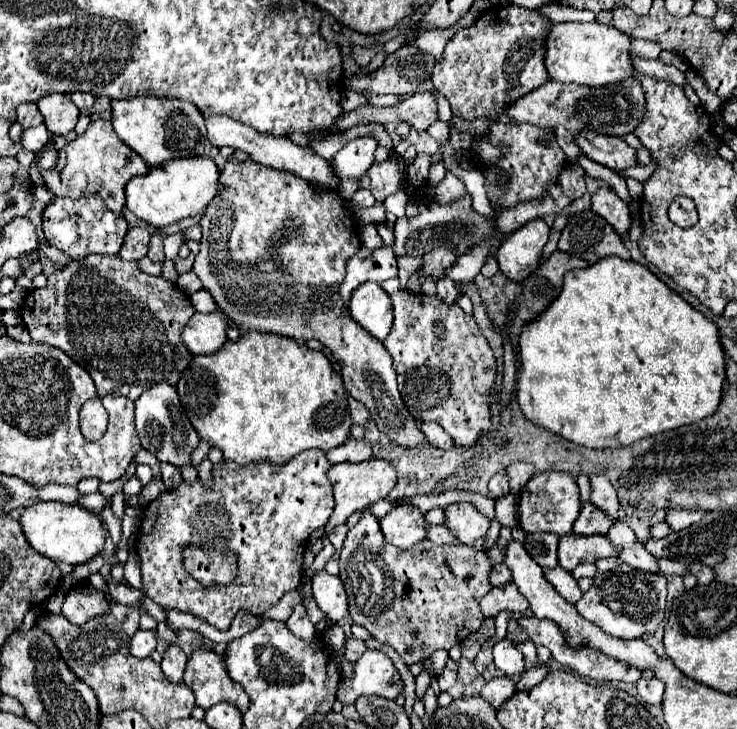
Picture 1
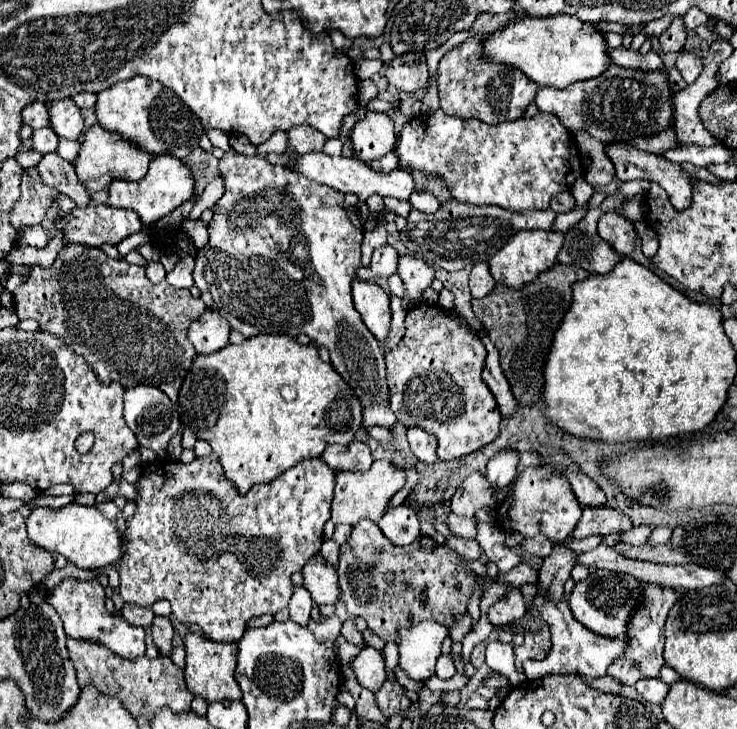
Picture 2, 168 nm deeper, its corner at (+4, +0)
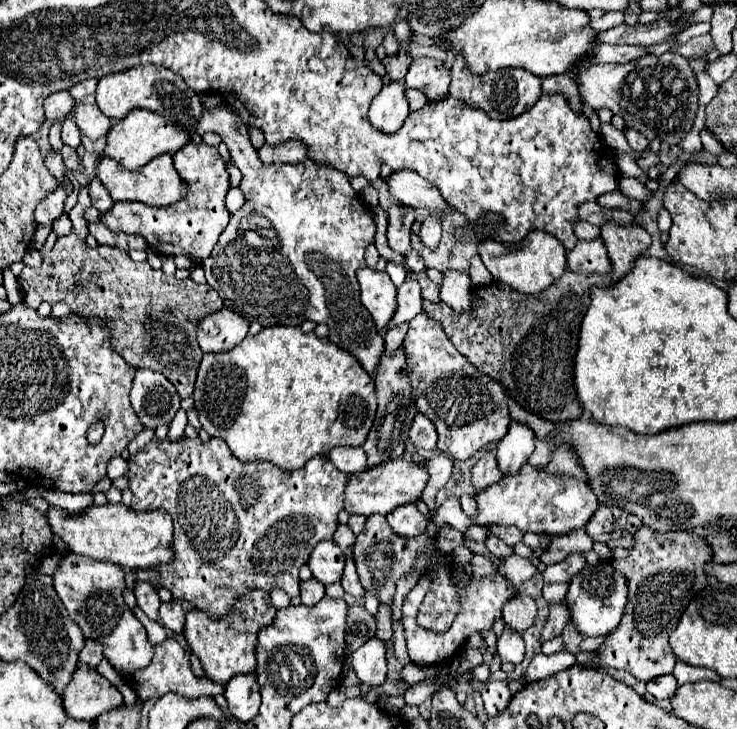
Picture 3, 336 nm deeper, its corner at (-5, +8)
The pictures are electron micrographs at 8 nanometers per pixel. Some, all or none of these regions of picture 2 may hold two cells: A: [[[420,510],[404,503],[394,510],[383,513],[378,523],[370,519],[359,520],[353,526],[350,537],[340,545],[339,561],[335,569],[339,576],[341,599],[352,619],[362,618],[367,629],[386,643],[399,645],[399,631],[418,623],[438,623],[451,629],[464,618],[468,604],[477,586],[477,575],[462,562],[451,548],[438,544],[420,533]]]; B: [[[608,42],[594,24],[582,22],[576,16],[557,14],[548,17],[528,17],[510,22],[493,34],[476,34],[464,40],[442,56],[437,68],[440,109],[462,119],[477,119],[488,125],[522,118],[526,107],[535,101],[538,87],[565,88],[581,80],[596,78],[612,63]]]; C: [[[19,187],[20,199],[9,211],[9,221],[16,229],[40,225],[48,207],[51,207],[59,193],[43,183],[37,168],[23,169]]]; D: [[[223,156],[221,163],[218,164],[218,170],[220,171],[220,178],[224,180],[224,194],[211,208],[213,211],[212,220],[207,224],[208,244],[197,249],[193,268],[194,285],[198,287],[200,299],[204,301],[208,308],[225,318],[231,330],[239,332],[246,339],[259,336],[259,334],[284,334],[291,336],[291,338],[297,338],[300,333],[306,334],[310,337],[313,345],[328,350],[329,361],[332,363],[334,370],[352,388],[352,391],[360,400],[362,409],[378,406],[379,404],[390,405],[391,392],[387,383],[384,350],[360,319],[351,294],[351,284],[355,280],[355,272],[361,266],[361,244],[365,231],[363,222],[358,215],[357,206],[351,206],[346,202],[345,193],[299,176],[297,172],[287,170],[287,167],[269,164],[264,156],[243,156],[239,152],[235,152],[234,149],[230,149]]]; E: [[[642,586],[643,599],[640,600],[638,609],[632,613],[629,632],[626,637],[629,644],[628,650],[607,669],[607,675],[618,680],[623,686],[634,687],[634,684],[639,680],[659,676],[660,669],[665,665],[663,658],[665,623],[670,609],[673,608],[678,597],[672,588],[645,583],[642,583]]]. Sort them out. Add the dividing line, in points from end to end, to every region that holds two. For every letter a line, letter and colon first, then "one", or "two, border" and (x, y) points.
A: two, border (377, 523), (376, 525), (381, 532), (394, 544), (406, 545), (421, 535)
B: two, border (491, 36), (481, 44), (483, 55), (493, 62), (508, 63), (516, 67), (539, 86)
C: one
D: one
E: one

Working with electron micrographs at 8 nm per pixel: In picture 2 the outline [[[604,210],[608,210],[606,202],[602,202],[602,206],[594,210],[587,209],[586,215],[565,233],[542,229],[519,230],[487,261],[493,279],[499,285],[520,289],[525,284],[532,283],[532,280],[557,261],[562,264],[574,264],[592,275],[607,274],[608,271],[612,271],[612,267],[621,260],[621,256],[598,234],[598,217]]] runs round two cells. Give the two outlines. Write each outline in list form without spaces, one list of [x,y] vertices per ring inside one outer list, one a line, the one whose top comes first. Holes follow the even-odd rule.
[[[602,202],[602,206],[594,210],[587,209],[586,215],[565,232],[563,246],[560,247],[557,257],[558,262],[574,264],[592,275],[612,271],[621,256],[598,234],[598,217],[604,210],[608,210],[606,202]]]
[[[542,229],[519,230],[507,244],[489,258],[488,265],[493,279],[499,285],[520,289],[525,284],[532,283],[539,274],[547,271],[557,262],[560,247],[563,246],[565,233],[545,231]]]

